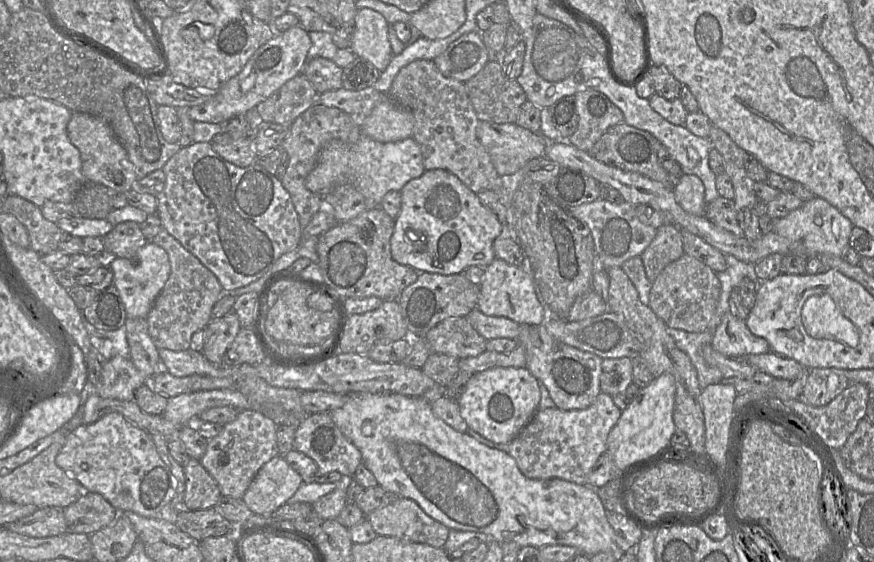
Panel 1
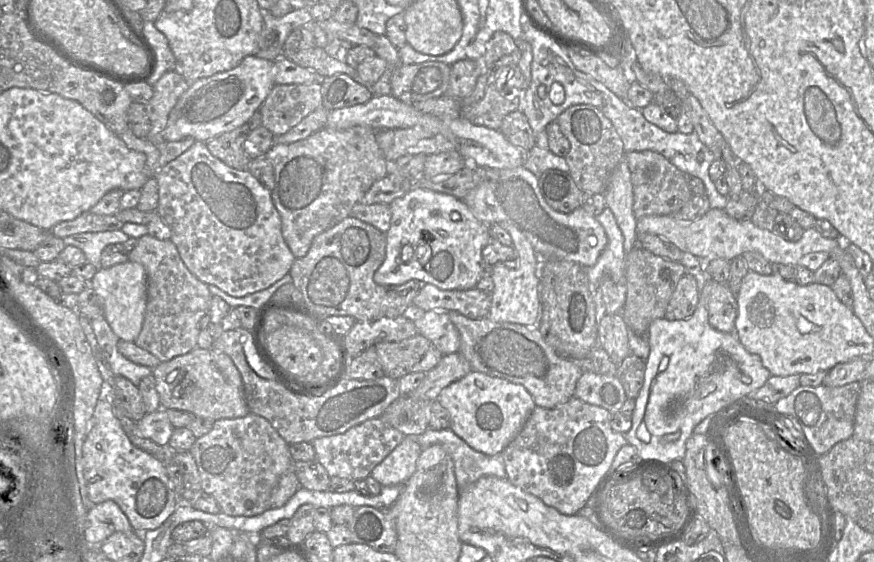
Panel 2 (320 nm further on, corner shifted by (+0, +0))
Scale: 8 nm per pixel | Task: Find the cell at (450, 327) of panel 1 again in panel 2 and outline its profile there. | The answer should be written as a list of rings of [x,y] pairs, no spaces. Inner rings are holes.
[[[419,333],[401,341],[379,342],[374,349],[384,374],[394,379],[412,372],[426,373],[443,357],[434,344]]]

